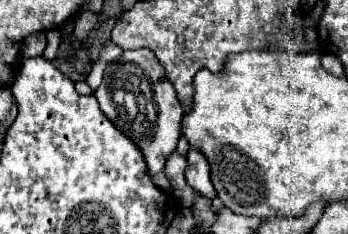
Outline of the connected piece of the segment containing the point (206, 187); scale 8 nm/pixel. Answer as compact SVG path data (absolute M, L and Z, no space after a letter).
M189 149L187 153L187 171L185 171L185 177L187 177L187 183L197 189L199 193L203 193L205 197L209 199L215 199L215 189L209 181L209 165L205 161L205 157L199 153L199 151L193 151Z

